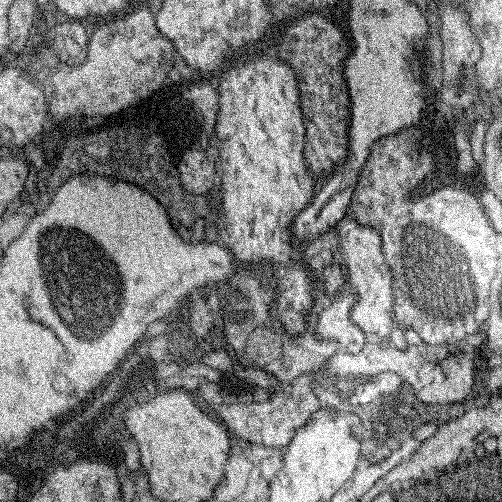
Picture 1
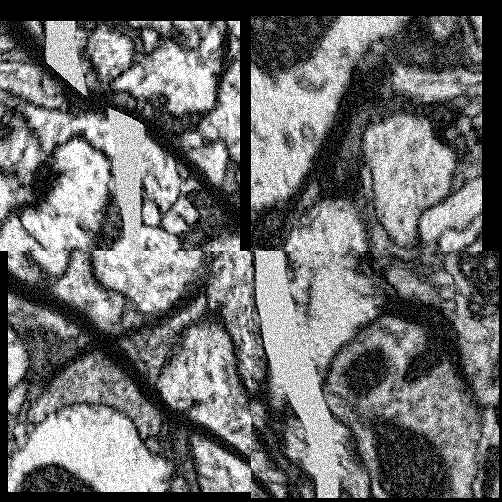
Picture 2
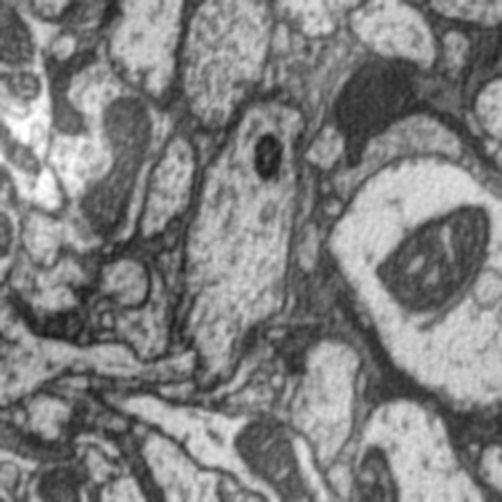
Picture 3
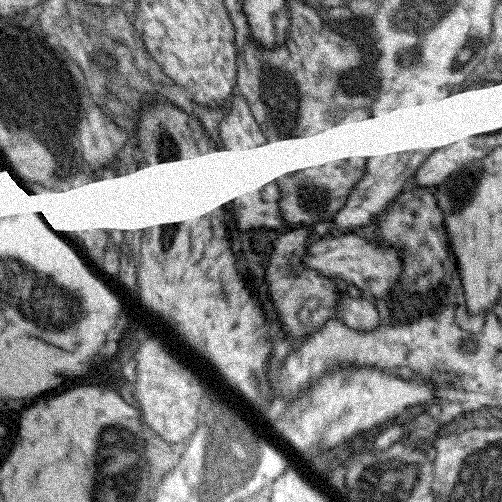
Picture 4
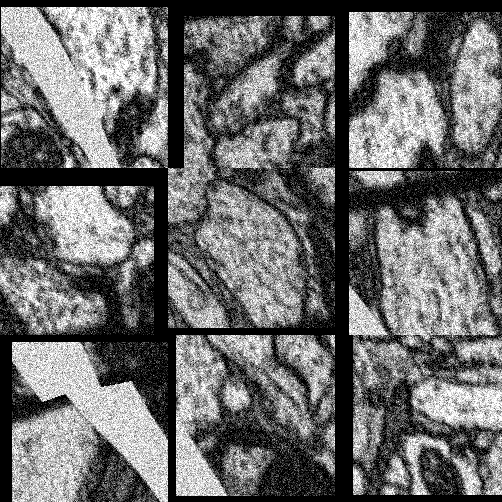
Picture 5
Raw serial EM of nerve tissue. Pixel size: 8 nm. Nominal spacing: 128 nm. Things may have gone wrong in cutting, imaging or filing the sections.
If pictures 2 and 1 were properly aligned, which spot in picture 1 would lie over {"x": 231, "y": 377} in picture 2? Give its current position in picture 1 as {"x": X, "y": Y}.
{"x": 294, "y": 149}

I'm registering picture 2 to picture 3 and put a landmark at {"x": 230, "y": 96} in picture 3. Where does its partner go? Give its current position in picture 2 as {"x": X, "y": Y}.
{"x": 233, "y": 359}

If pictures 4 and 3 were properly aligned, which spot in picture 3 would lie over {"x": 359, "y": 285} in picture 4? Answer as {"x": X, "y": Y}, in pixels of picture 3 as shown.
{"x": 89, "y": 308}

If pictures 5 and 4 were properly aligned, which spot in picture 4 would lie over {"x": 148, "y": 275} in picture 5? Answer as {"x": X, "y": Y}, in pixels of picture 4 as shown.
{"x": 428, "y": 11}

